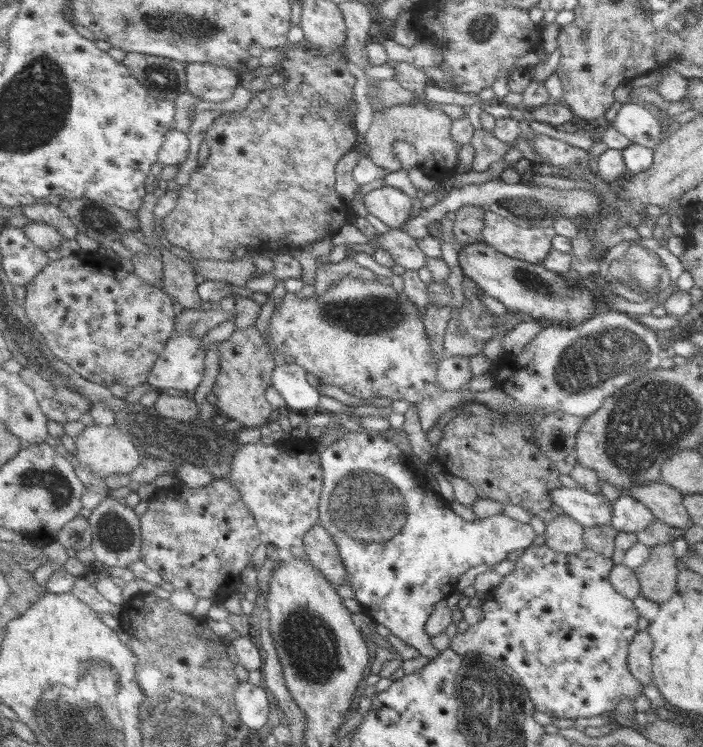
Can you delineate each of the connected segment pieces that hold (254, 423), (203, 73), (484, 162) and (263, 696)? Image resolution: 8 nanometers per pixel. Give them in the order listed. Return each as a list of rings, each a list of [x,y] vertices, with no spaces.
[[[256,325],[237,329],[232,337],[219,343],[221,370],[213,394],[218,397],[217,410],[228,418],[239,421],[244,427],[264,427],[269,424],[275,408],[267,398],[273,386],[276,358],[270,352],[271,346],[264,339]]]
[[[188,64],[188,84],[192,94],[210,102],[234,98],[234,88],[241,86],[240,74],[216,64]]]
[[[476,129],[474,145],[475,157],[473,160],[473,170],[484,172],[492,168],[492,164],[505,160],[505,156],[514,145],[500,140],[494,130]]]
[[[241,682],[235,695],[242,720],[255,731],[262,730],[270,720],[268,689],[250,682]]]

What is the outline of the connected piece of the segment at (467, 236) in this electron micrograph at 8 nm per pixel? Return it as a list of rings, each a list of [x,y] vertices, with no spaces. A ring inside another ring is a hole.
[[[466,206],[456,213],[455,233],[459,246],[481,243],[486,240],[487,211],[484,207]]]

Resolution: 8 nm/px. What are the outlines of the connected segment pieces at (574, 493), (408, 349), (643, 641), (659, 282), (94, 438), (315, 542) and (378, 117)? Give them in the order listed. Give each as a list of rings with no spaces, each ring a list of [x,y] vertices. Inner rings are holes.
[[[557,488],[551,492],[553,499],[586,527],[612,525],[614,521],[615,503],[603,492],[592,493],[583,488]]]
[[[356,276],[344,277],[321,296],[314,295],[310,298],[303,297],[301,293],[288,292],[269,322],[268,334],[271,346],[275,346],[283,354],[286,363],[294,362],[303,366],[318,377],[324,386],[338,386],[364,399],[387,397],[394,402],[410,402],[404,433],[410,440],[415,458],[430,480],[430,488],[439,492],[440,487],[431,473],[430,465],[436,455],[436,448],[428,440],[416,403],[424,402],[426,398],[435,395],[444,395],[448,391],[439,384],[439,356],[433,351],[433,340],[427,329],[426,316],[407,292],[398,293],[393,285],[384,284],[378,279],[362,279]]]
[[[647,629],[640,631],[630,644],[630,658],[627,659],[627,664],[630,666],[632,676],[643,686],[652,684],[652,647],[653,640]]]
[[[638,237],[635,241],[624,242],[620,248],[628,248],[622,263],[608,265],[601,262],[598,273],[610,283],[609,289],[631,302],[643,302],[647,298],[662,296],[666,299],[676,288],[676,279],[684,272],[681,260],[673,255],[663,242],[654,238]]]
[[[118,423],[113,426],[90,426],[84,435],[75,440],[80,462],[100,476],[108,479],[114,474],[131,474],[142,464],[142,454],[136,447],[135,439],[129,429],[123,429]]]
[[[322,524],[316,525],[316,527],[312,528],[312,531],[310,531],[306,536],[305,543],[307,544],[311,562],[313,562],[323,572],[323,574],[328,577],[329,581],[335,582],[335,584],[338,585],[344,584],[346,581],[351,584],[349,580],[351,574],[341,556],[341,548],[336,544],[334,538],[330,535],[330,532],[328,532]]]
[[[420,102],[414,105],[401,104],[388,107],[383,112],[376,111],[374,121],[367,131],[369,156],[378,166],[392,172],[397,166],[394,160],[394,144],[398,140],[403,140],[413,145],[418,153],[416,171],[430,175],[435,182],[449,180],[452,176],[456,176],[462,147],[453,138],[453,124],[453,118],[442,108],[440,103],[436,102]]]

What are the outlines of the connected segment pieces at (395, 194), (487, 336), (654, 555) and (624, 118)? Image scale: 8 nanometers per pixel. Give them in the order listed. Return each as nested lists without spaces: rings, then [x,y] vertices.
[[[386,185],[365,196],[367,210],[394,229],[402,229],[414,212],[414,200],[400,188]]]
[[[469,276],[463,282],[467,301],[454,308],[453,319],[445,338],[450,356],[482,354],[488,341],[499,339],[498,318],[478,295],[483,288]]]
[[[675,541],[653,546],[649,559],[633,569],[641,586],[641,596],[654,602],[664,602],[678,594]]]
[[[638,101],[622,104],[612,124],[633,143],[654,149],[662,142],[661,126],[657,117]]]

